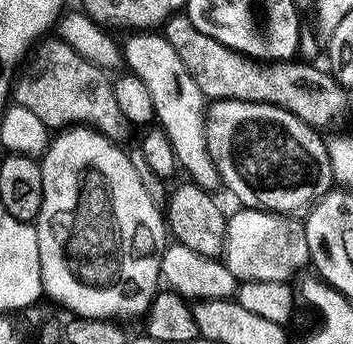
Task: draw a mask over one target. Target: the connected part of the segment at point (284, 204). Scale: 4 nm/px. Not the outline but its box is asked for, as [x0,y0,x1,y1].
[205,101,333,215]

